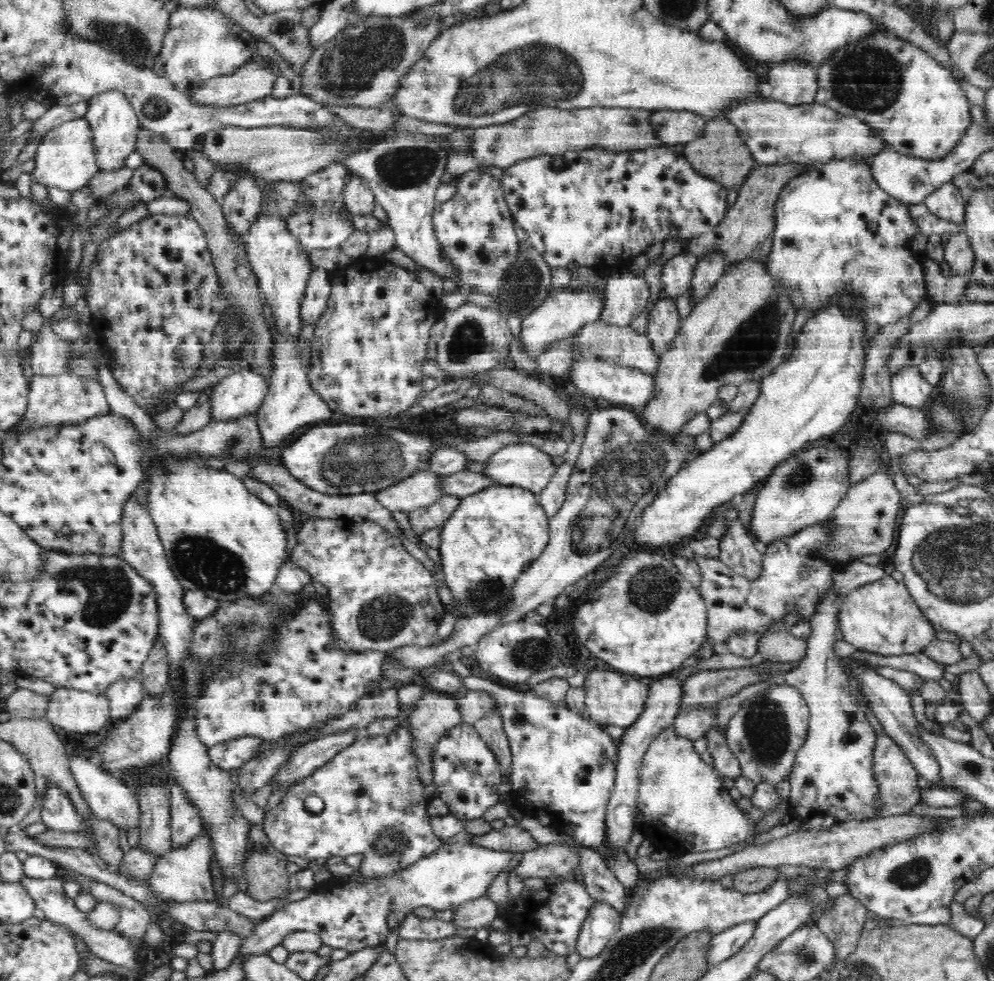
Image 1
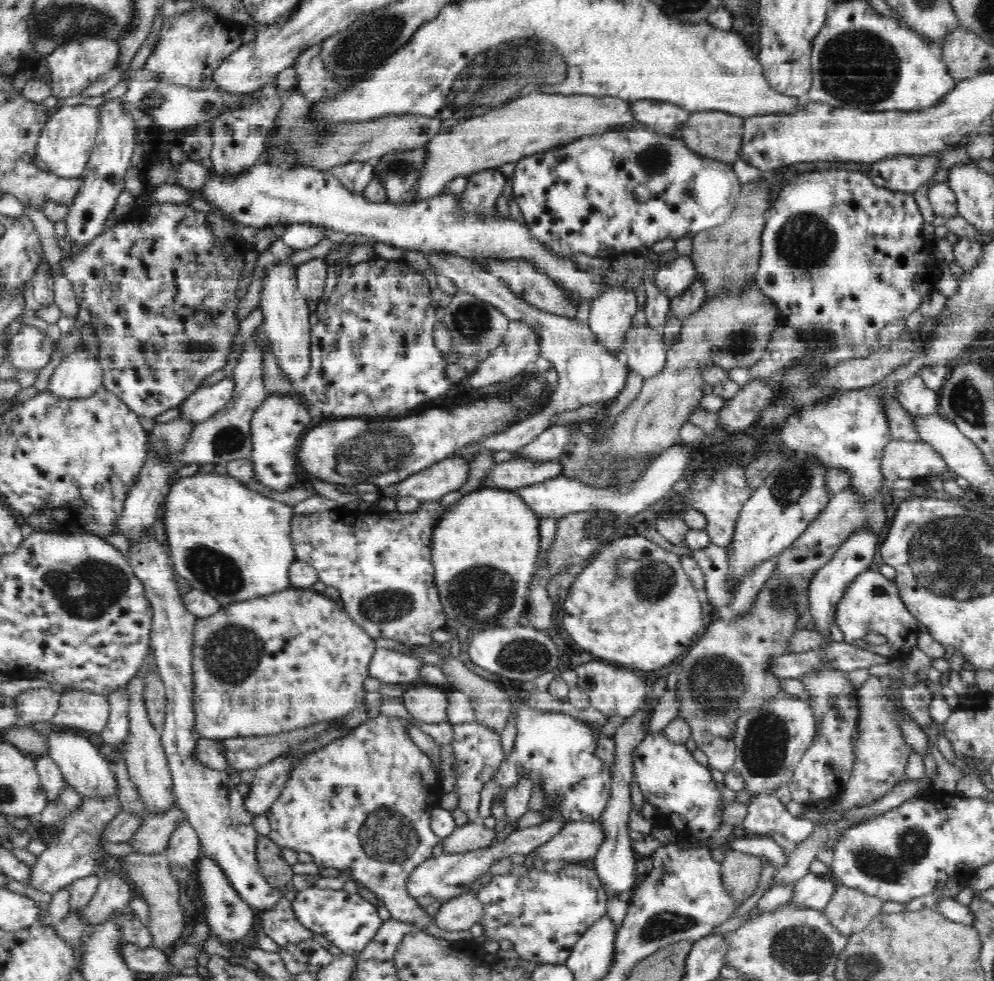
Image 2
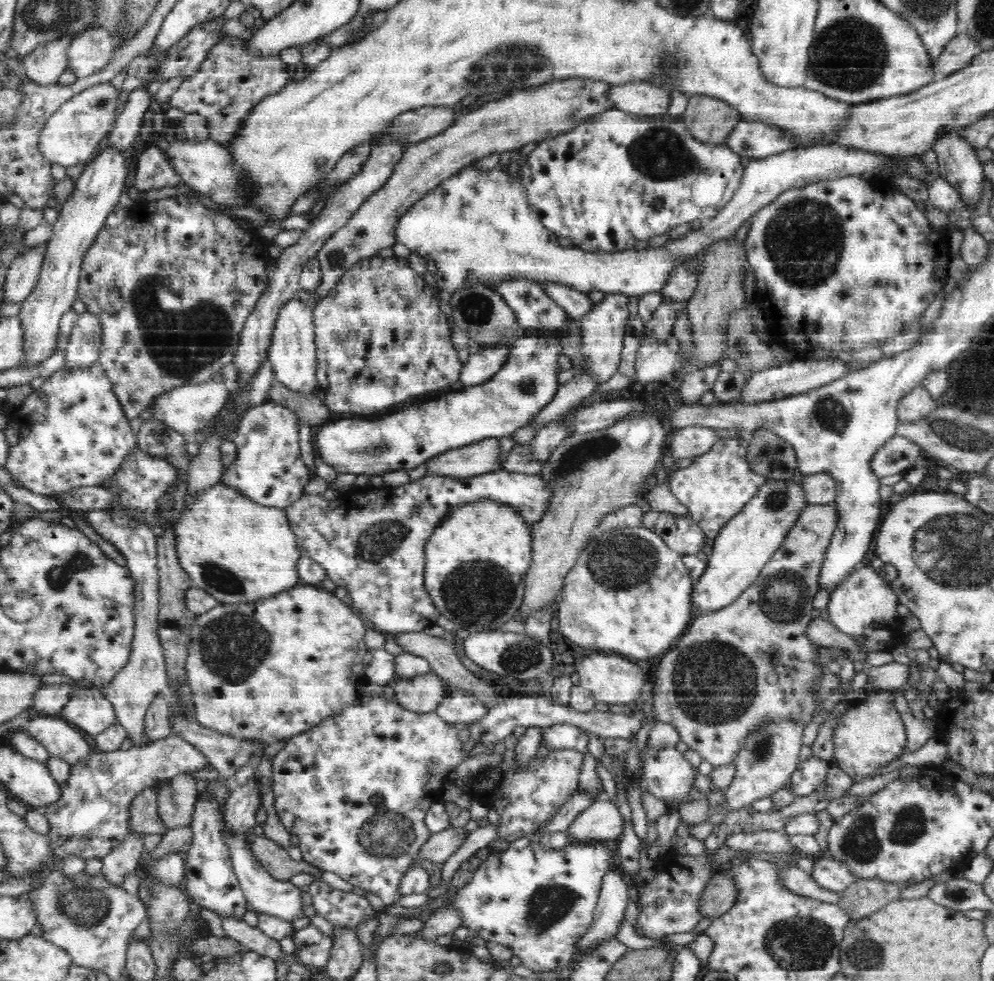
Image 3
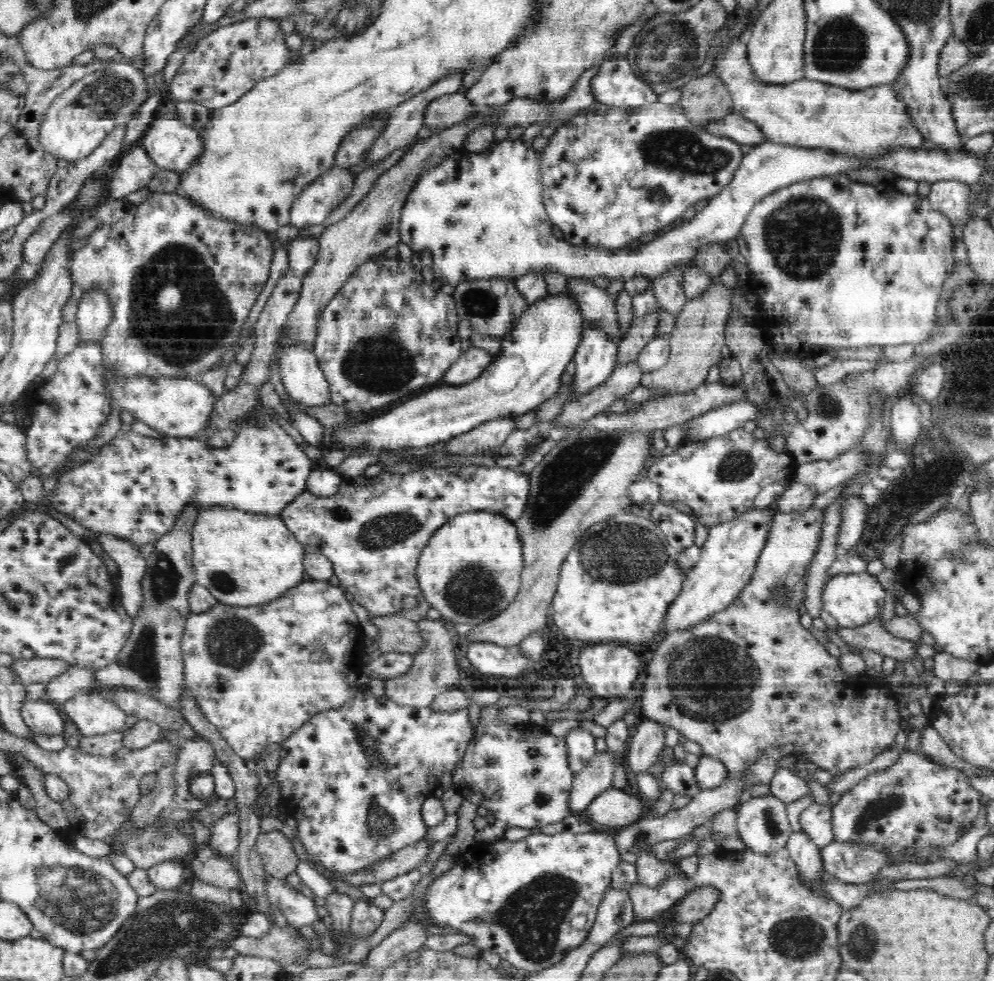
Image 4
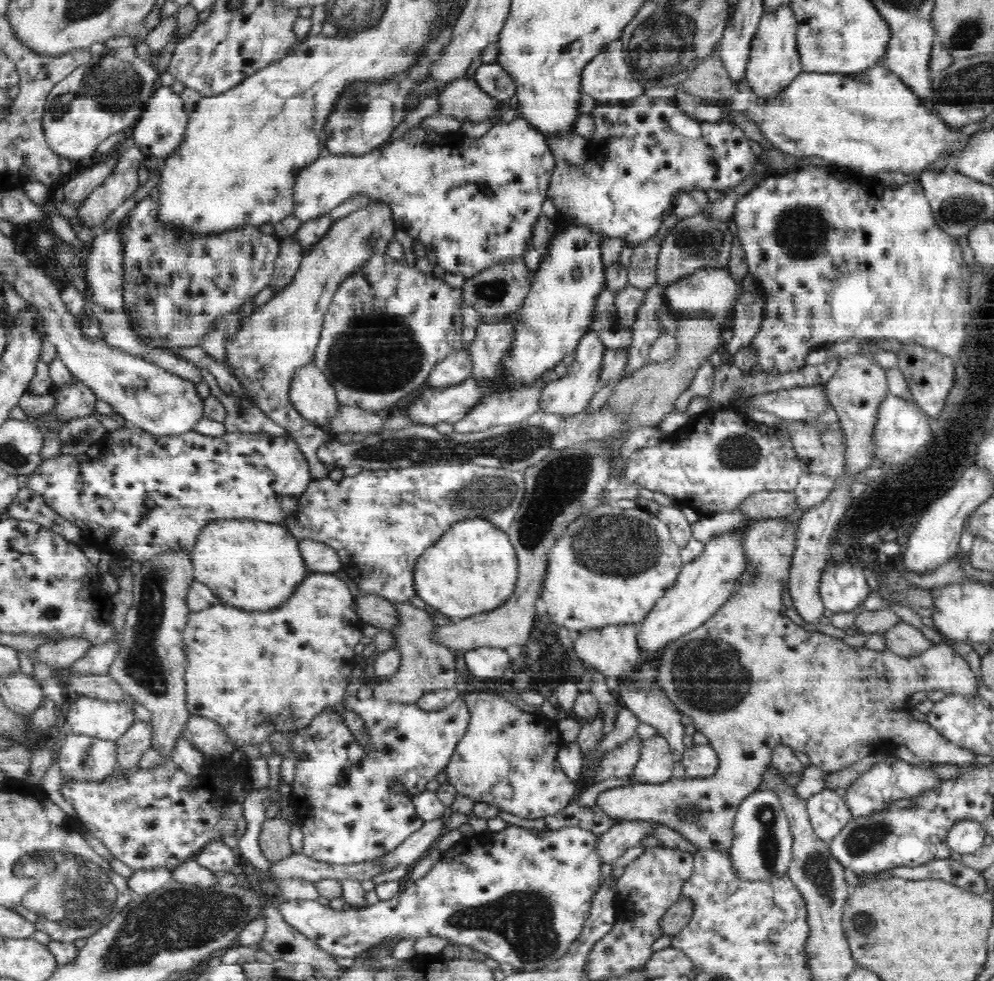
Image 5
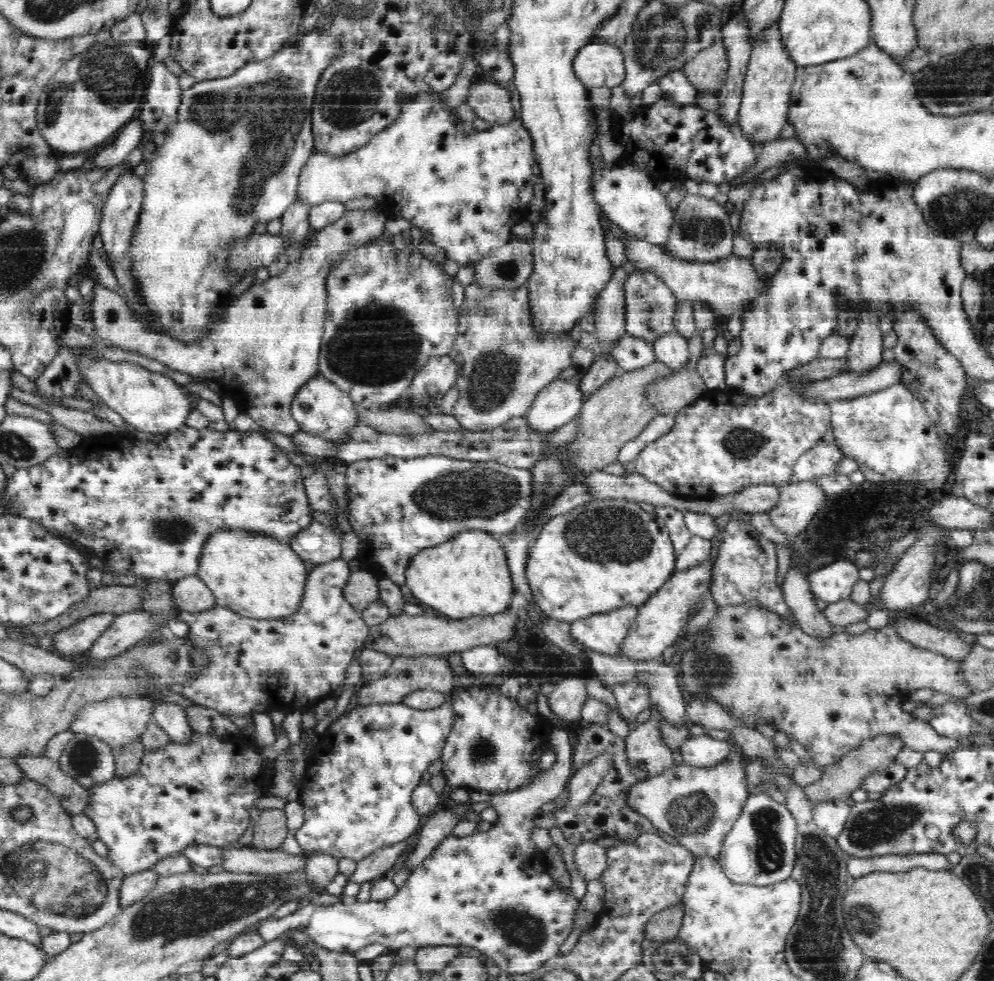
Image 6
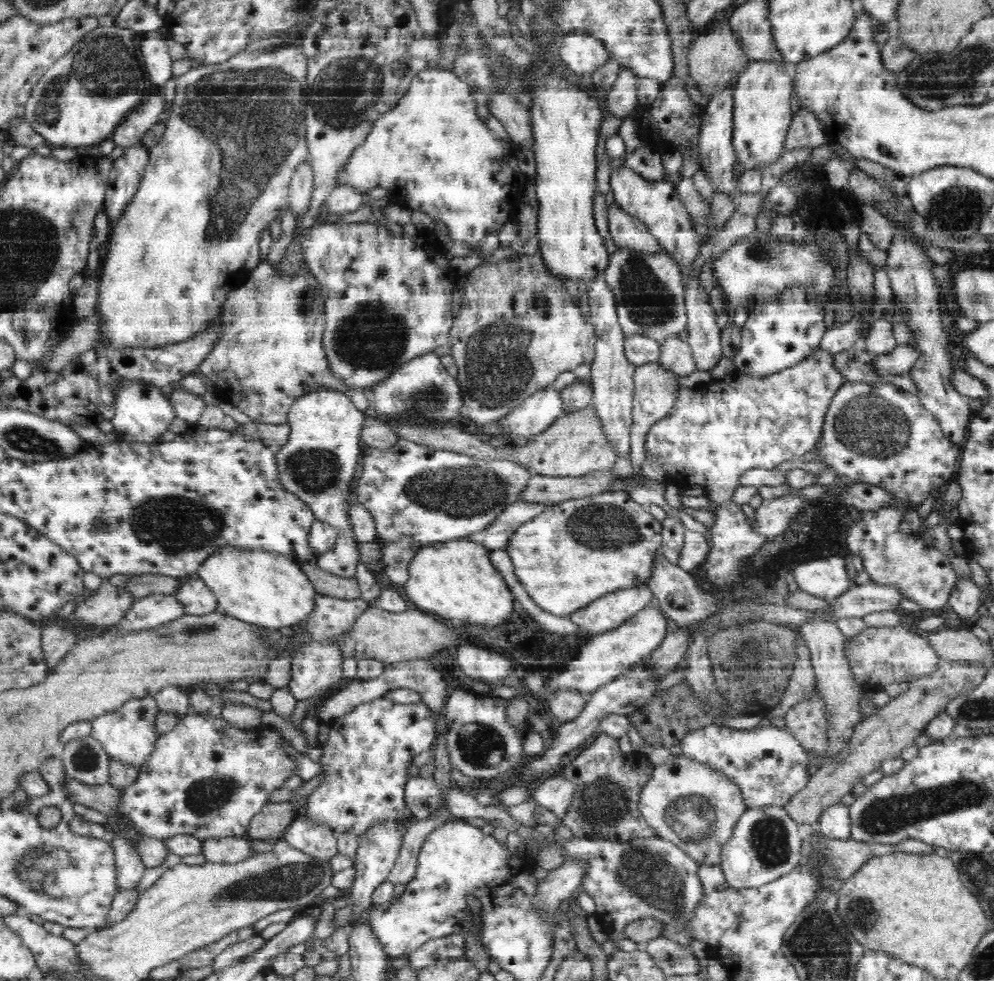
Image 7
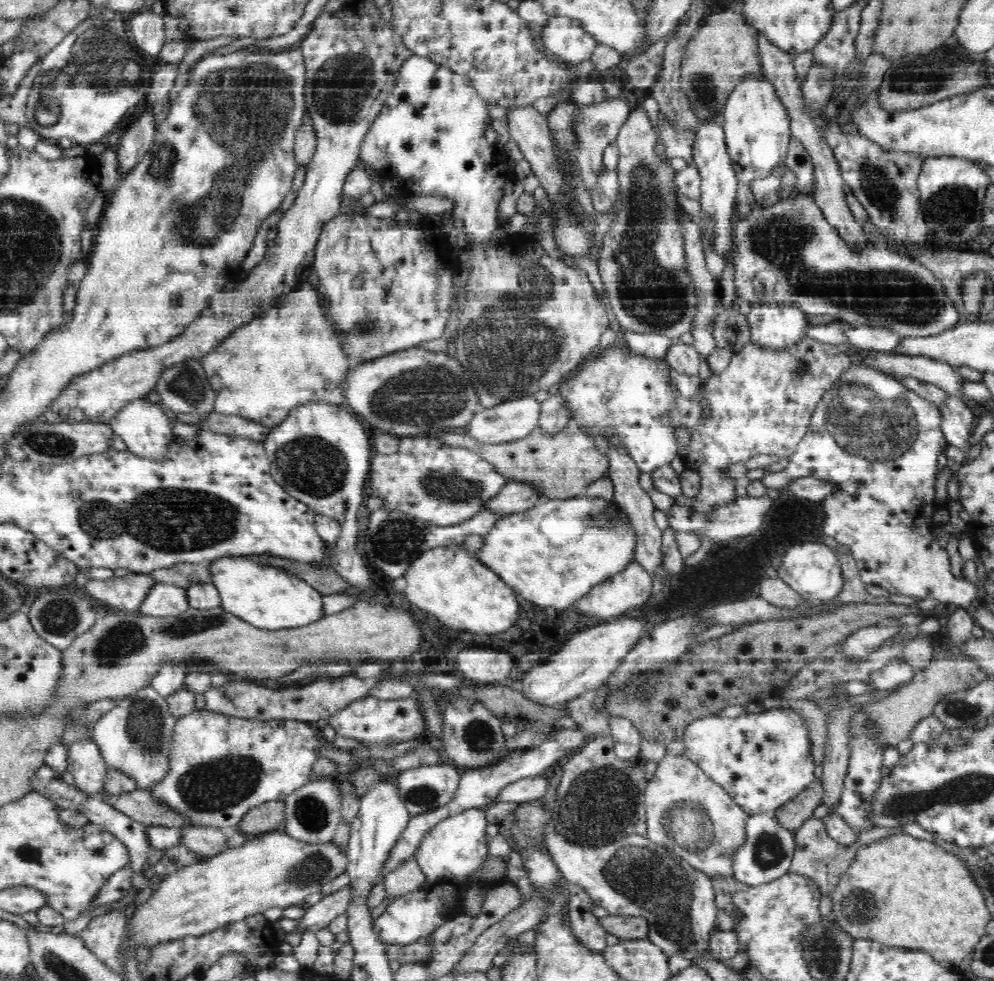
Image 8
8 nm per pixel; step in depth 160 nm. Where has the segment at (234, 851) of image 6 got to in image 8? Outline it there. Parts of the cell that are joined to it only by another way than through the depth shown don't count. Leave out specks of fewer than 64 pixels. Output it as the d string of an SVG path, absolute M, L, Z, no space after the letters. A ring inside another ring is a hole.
M188 824L181 827L181 844L196 855L212 858L229 847L226 839L230 831L218 827L194 827Z

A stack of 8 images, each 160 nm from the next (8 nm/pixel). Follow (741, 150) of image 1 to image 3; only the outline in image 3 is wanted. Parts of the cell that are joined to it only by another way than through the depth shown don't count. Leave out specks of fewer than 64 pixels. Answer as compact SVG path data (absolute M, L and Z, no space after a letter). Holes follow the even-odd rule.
M694 95L688 101L682 119L695 140L717 146L728 144L730 132L741 122L734 107L706 95Z

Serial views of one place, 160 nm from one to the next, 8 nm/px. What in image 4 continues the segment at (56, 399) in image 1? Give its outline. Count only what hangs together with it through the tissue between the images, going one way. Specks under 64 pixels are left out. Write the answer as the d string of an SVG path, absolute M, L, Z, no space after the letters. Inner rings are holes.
M102 291L83 292L77 303L76 323L80 331L80 341L96 339L106 334L106 328L114 316L114 307Z

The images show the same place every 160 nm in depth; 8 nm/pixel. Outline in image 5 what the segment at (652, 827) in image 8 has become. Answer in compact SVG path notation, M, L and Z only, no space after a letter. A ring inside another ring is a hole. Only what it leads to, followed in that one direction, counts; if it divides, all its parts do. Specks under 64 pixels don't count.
M768 518L760 521L753 522L748 528L746 528L746 536L744 538L745 554L748 558L752 559L752 565L754 565L754 573L756 578L750 580L750 582L741 582L741 585L734 590L733 594L729 596L729 599L725 602L722 608L718 609L714 616L708 620L705 624L702 624L694 631L688 632L686 635L680 636L677 640L671 641L664 652L664 656L660 658L662 664L660 664L660 674L658 674L658 684L660 688L666 692L667 699L671 700L671 704L682 714L688 714L694 722L696 732L702 732L709 740L708 744L714 748L717 756L719 757L719 766L716 774L709 776L706 779L696 779L693 782L689 781L687 776L684 778L670 778L670 781L661 783L633 783L631 785L615 787L607 789L601 792L597 796L596 804L600 807L600 810L604 811L608 817L612 819L620 819L624 821L634 820L652 820L658 822L662 826L667 826L676 832L679 832L684 838L688 838L692 844L699 846L699 848L714 849L722 852L728 852L732 846L733 824L738 812L738 806L740 803L752 792L758 790L763 782L763 776L766 774L766 768L770 768L772 760L773 748L779 744L789 746L792 750L801 751L811 761L811 765L820 768L824 773L828 774L830 771L842 771L844 768L850 767L852 764L859 762L862 758L873 756L879 753L892 750L895 747L901 745L907 746L911 752L918 756L918 758L926 761L928 764L952 764L958 768L964 766L964 764L976 764L976 756L971 750L962 748L950 740L944 738L940 732L938 732L928 721L918 721L908 714L902 706L902 702L907 702L908 696L914 697L915 693L921 691L943 691L947 695L978 695L978 682L977 677L970 666L966 663L966 660L959 656L950 646L944 644L933 645L929 650L926 650L920 654L920 656L914 656L914 658L903 658L897 656L894 652L891 652L887 647L882 652L872 650L870 647L864 645L862 648L850 648L842 639L834 638L834 636L828 636L828 634L822 634L820 632L806 632L801 626L796 626L789 617L784 618L784 612L782 612L782 590L787 588L788 575L790 565L793 557L793 550L795 547L796 527L798 521L794 525L784 525L781 518ZM672 680L682 680L680 682L680 688L676 688L676 684ZM710 680L710 682L706 682ZM898 696L898 698L896 698Z

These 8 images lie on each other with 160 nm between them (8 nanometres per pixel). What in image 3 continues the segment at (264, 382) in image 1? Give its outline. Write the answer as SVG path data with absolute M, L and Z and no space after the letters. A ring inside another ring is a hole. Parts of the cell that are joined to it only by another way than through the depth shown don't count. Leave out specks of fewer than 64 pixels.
M206 381L200 384L189 384L173 388L164 395L157 396L156 403L150 409L155 416L152 420L162 420L172 430L187 437L192 437L204 429L210 421L218 418L218 414L225 408L231 398L231 391L220 381Z

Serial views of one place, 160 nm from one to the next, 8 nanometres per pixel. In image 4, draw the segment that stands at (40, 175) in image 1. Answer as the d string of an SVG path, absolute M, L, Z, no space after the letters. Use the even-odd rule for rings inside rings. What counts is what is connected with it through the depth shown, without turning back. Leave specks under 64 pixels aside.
M119 54L106 60L107 68L91 72L58 95L46 109L39 130L42 147L50 155L74 163L86 159L102 144L109 131L119 123L128 123L132 114L148 98L148 84L142 69Z

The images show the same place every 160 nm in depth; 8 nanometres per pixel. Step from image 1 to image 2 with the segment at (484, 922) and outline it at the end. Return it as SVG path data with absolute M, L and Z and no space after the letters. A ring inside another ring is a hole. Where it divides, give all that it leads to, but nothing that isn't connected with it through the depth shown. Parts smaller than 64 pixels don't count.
M466 893L464 896L446 901L433 917L433 924L450 932L466 930L476 924L482 914L484 914L482 902L476 896Z

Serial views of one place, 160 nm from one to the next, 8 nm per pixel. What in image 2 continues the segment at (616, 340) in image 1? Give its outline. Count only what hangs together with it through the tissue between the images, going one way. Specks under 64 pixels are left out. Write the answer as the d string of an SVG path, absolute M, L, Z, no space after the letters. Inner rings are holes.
M632 326L624 336L621 356L629 368L645 379L656 376L666 364L666 345L658 329Z

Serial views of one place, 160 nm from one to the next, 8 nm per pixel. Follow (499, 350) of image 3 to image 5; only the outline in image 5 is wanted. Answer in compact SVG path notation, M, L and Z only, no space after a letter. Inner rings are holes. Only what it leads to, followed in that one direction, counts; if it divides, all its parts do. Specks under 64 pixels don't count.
M463 349L436 364L436 367L429 372L427 386L429 388L446 388L470 379L472 374L472 356L469 356L469 352Z

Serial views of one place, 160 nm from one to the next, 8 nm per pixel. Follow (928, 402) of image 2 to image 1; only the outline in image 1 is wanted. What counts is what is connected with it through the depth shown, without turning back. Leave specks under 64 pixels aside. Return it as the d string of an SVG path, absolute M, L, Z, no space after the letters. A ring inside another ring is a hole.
M906 365L891 376L891 391L894 402L920 409L935 396L936 387L921 375L919 367Z

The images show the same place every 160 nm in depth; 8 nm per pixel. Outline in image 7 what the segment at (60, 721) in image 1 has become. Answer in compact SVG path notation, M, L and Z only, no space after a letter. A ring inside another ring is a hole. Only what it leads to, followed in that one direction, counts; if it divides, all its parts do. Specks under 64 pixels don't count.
M153 696L128 700L120 708L95 717L91 721L91 735L102 745L110 759L140 768L145 764L154 750L158 740L156 717L160 707Z

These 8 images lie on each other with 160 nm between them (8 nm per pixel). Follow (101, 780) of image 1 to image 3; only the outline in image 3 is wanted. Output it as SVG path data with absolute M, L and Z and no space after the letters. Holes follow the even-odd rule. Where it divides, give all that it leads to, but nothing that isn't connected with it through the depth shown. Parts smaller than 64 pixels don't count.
M38 713L26 723L26 729L48 749L50 756L62 758L69 766L86 762L86 758L94 754L78 729L60 716Z

